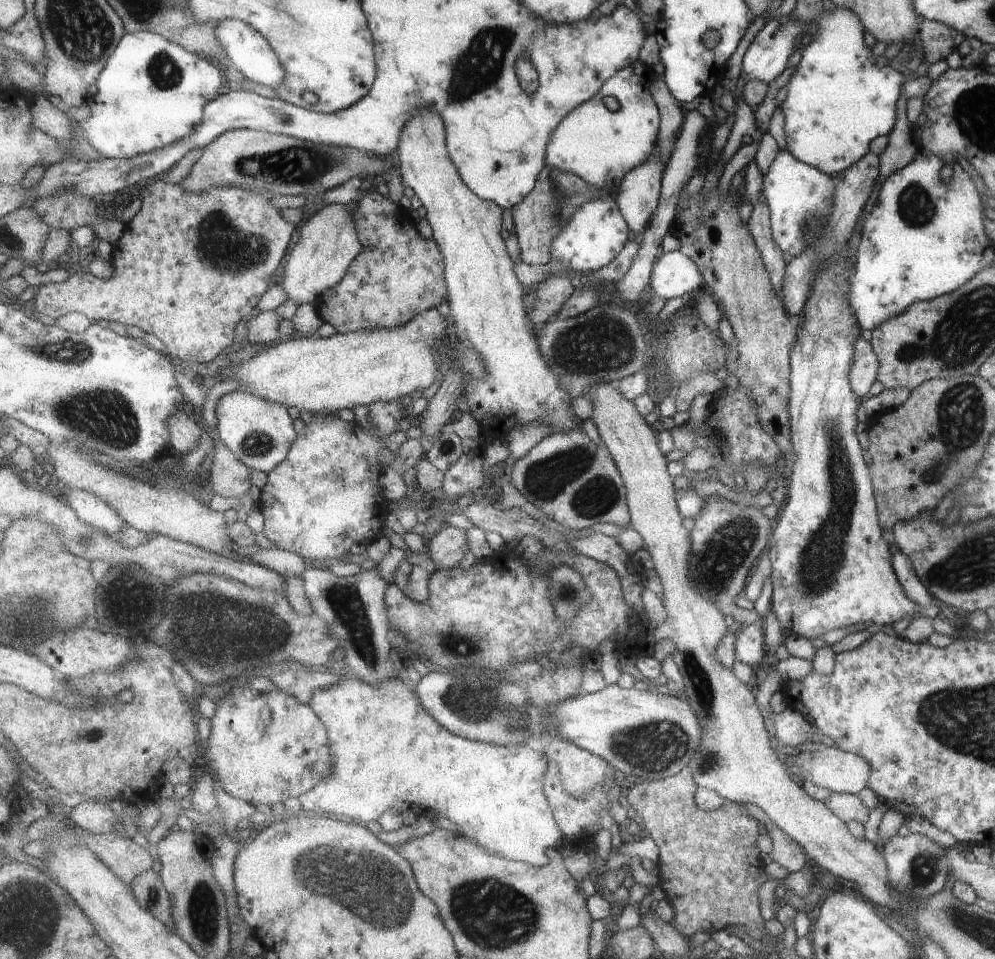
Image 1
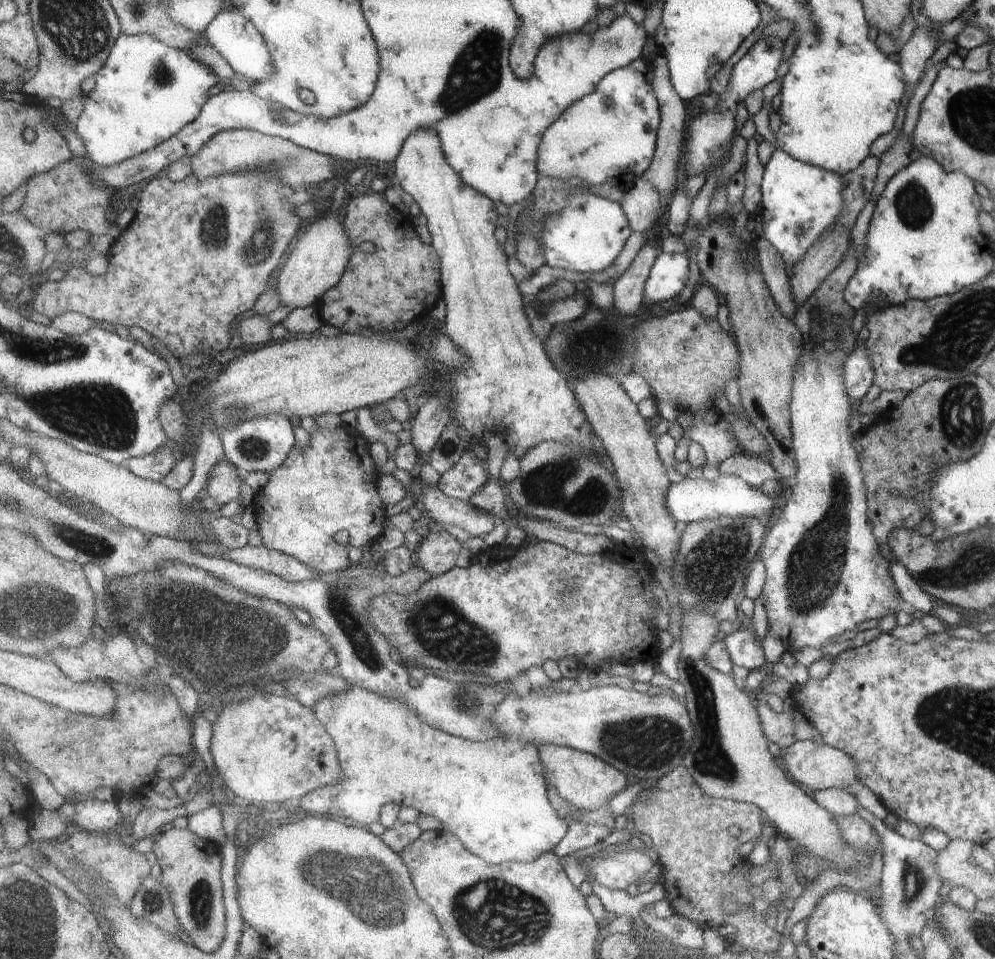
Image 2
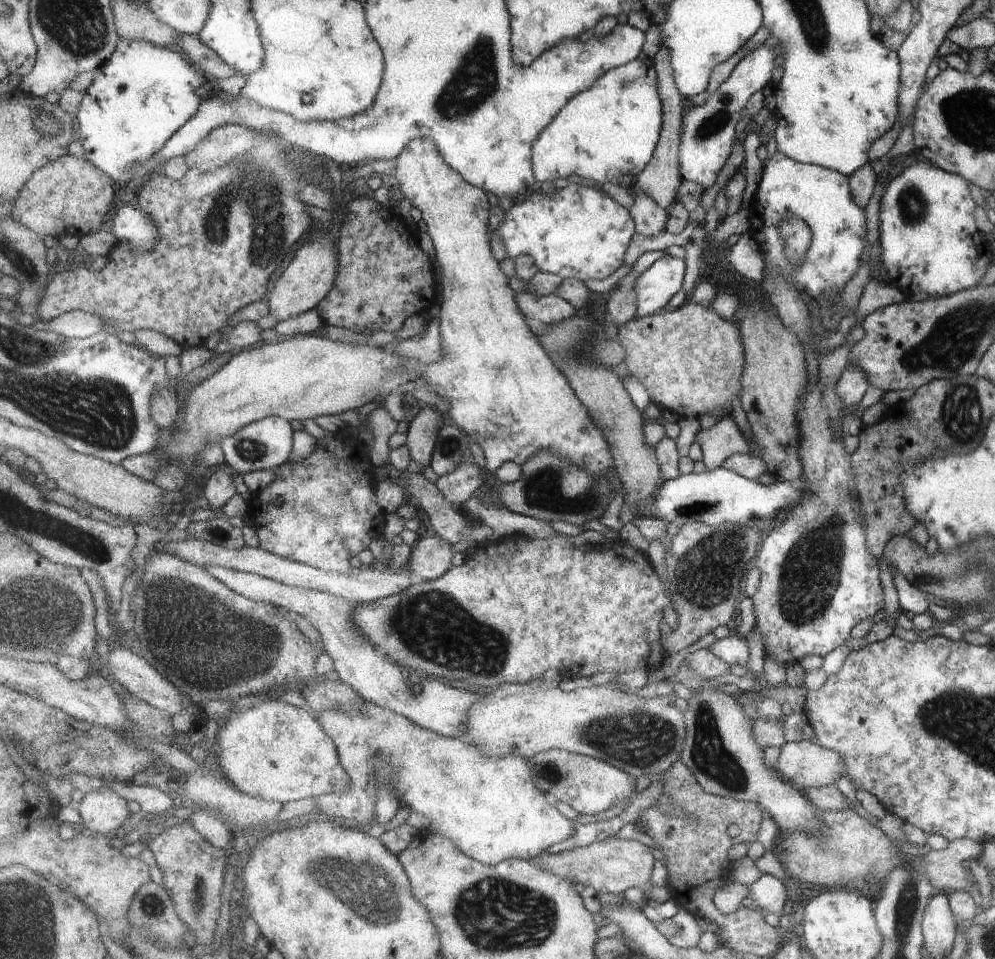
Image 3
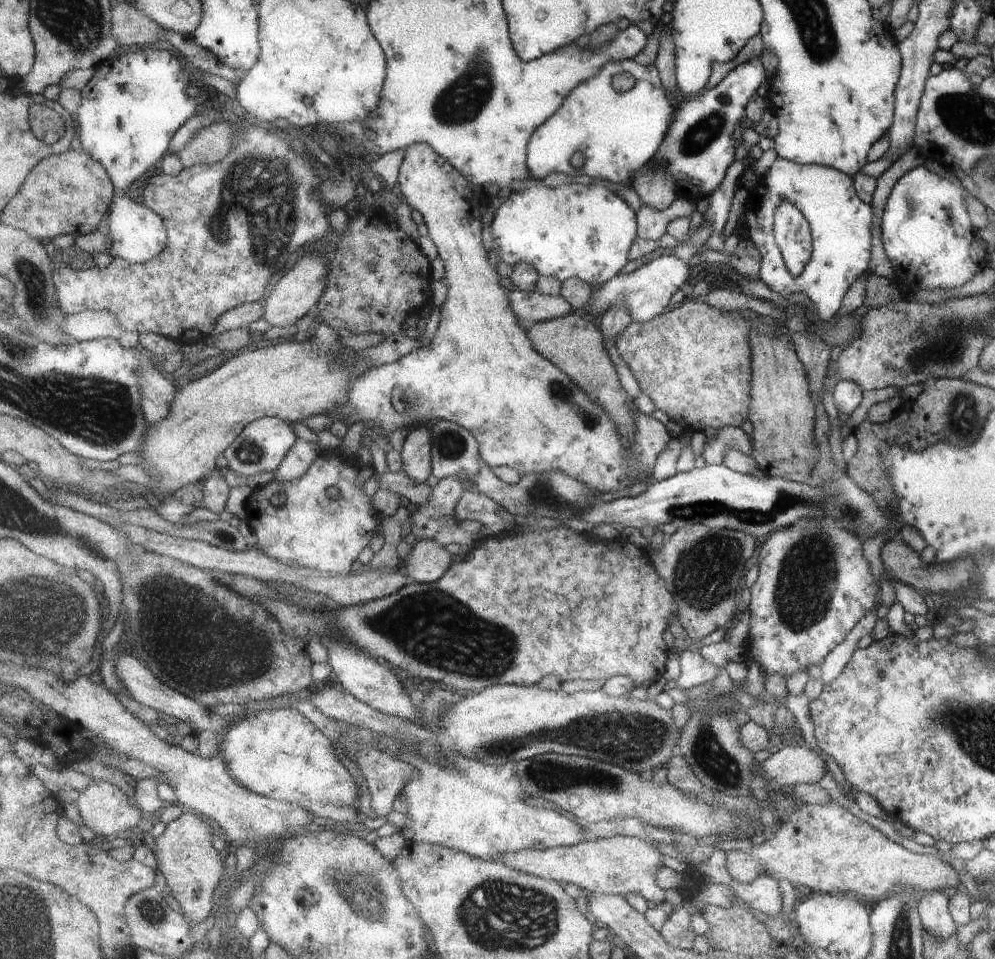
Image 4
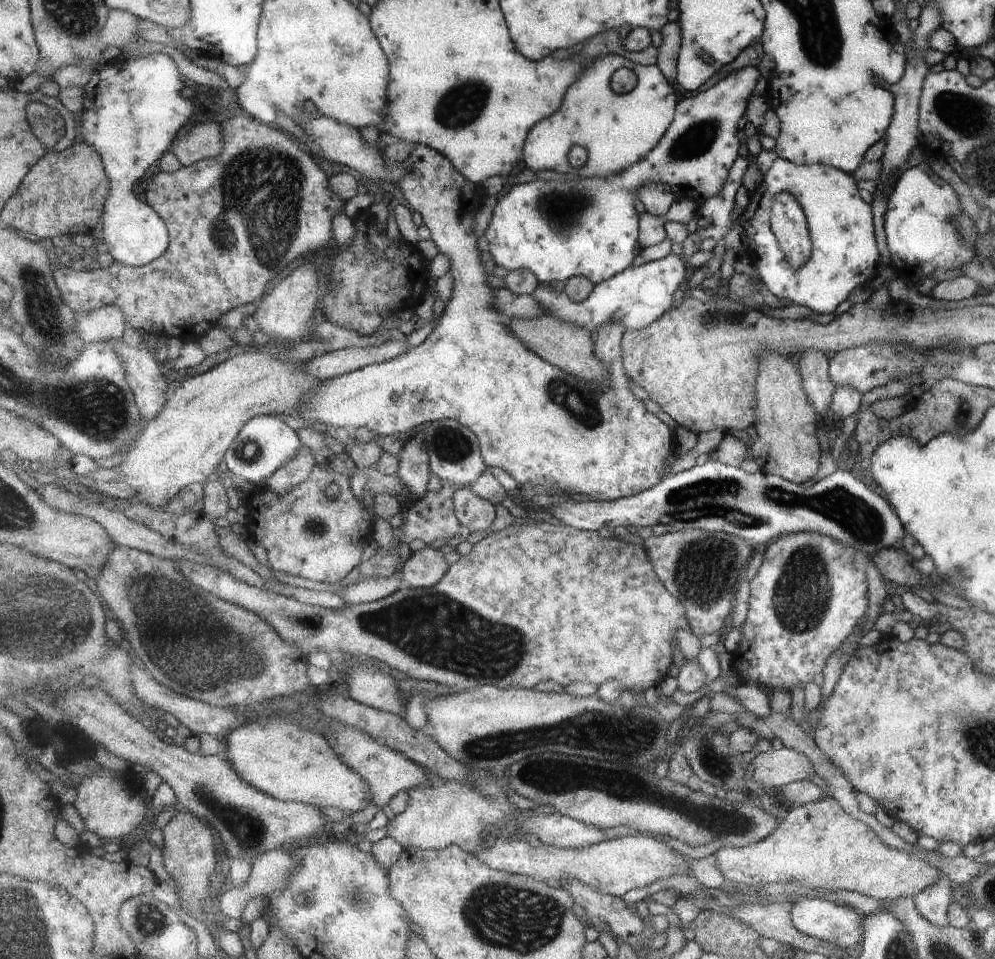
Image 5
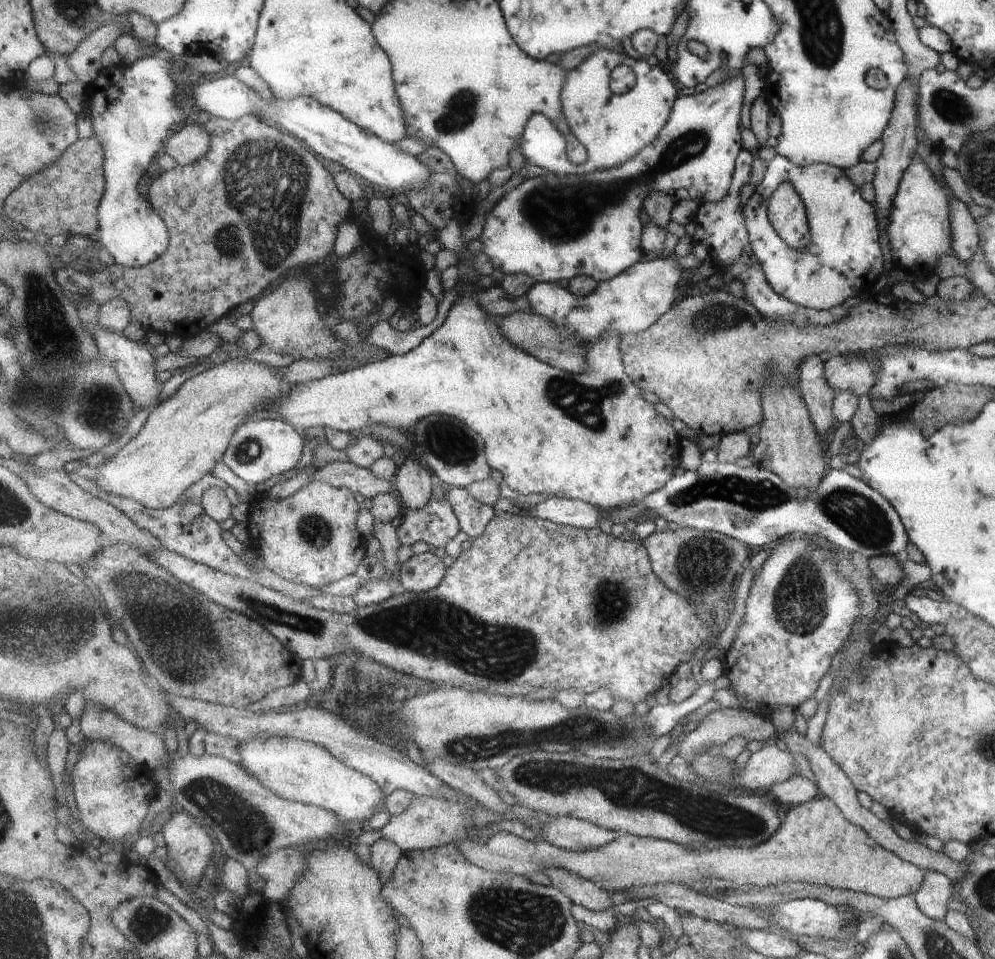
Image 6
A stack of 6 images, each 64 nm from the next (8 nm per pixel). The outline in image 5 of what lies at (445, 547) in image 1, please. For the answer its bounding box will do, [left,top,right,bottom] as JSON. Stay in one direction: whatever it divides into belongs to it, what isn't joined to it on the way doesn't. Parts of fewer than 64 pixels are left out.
[399,545,449,588]

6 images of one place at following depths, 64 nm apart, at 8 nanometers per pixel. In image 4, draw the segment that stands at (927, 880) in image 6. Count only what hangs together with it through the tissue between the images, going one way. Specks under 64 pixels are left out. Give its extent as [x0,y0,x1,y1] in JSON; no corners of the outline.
[917,890,956,938]

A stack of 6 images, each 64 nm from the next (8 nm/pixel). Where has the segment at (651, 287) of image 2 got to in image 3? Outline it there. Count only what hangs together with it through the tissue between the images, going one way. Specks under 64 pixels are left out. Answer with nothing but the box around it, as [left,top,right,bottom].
[637,254,687,318]

